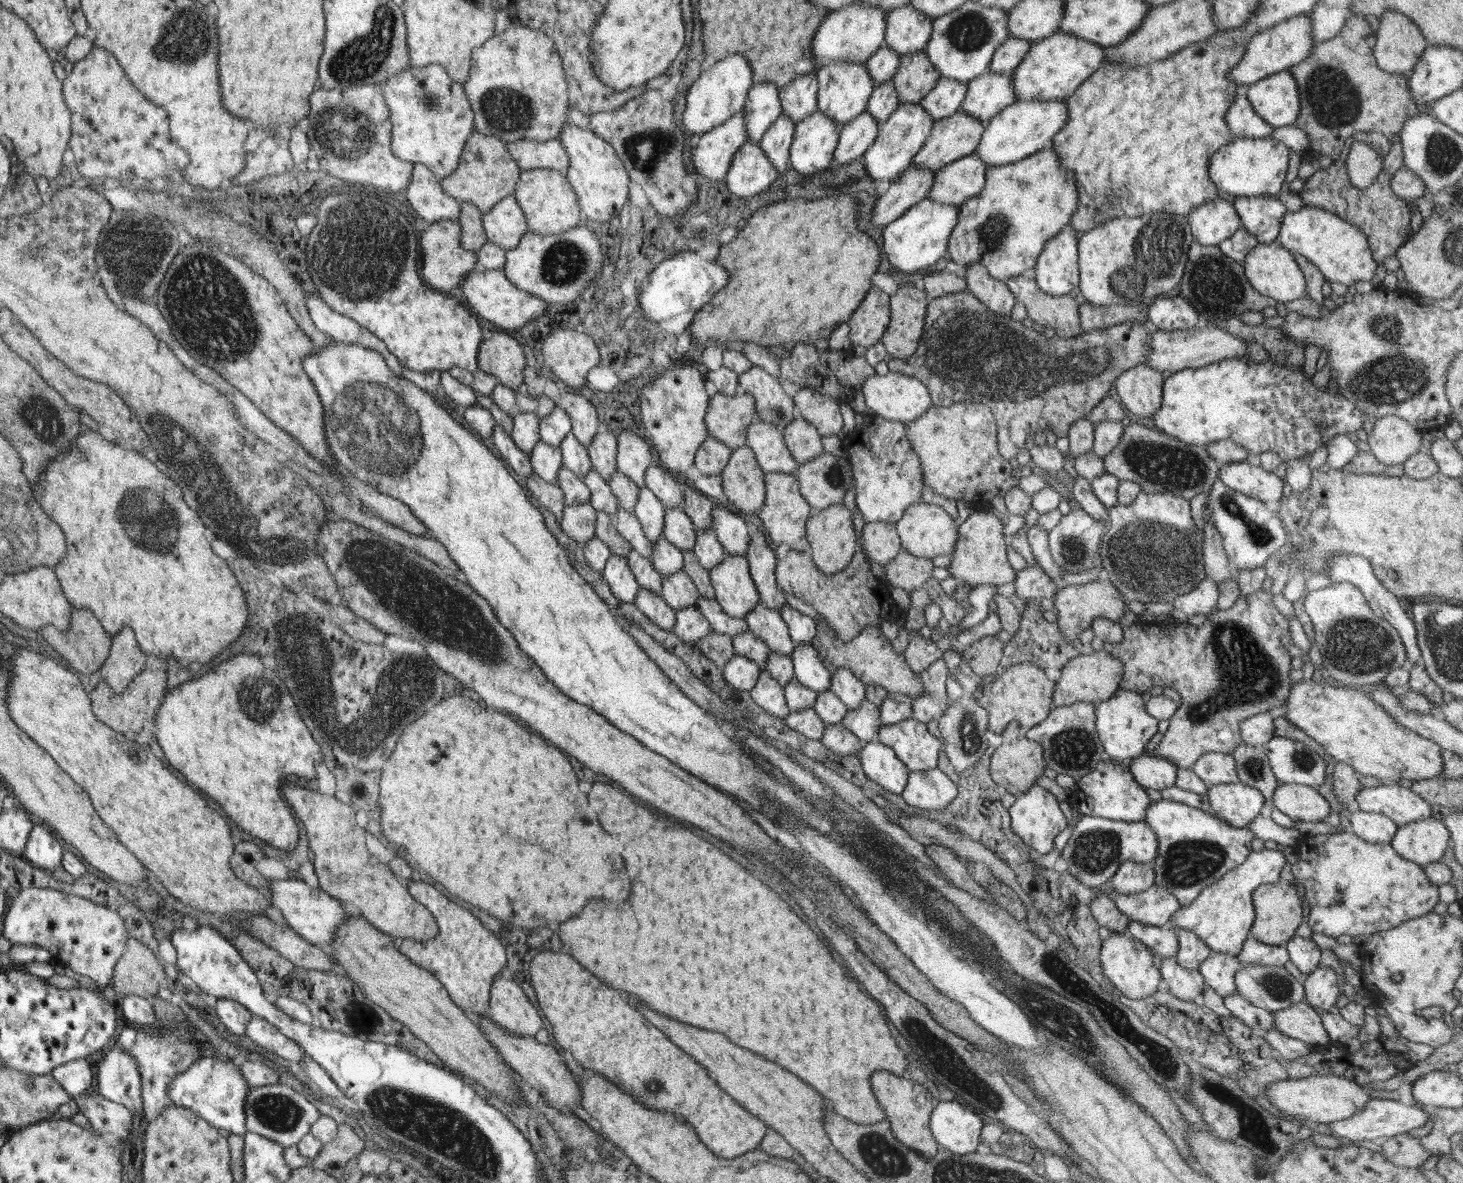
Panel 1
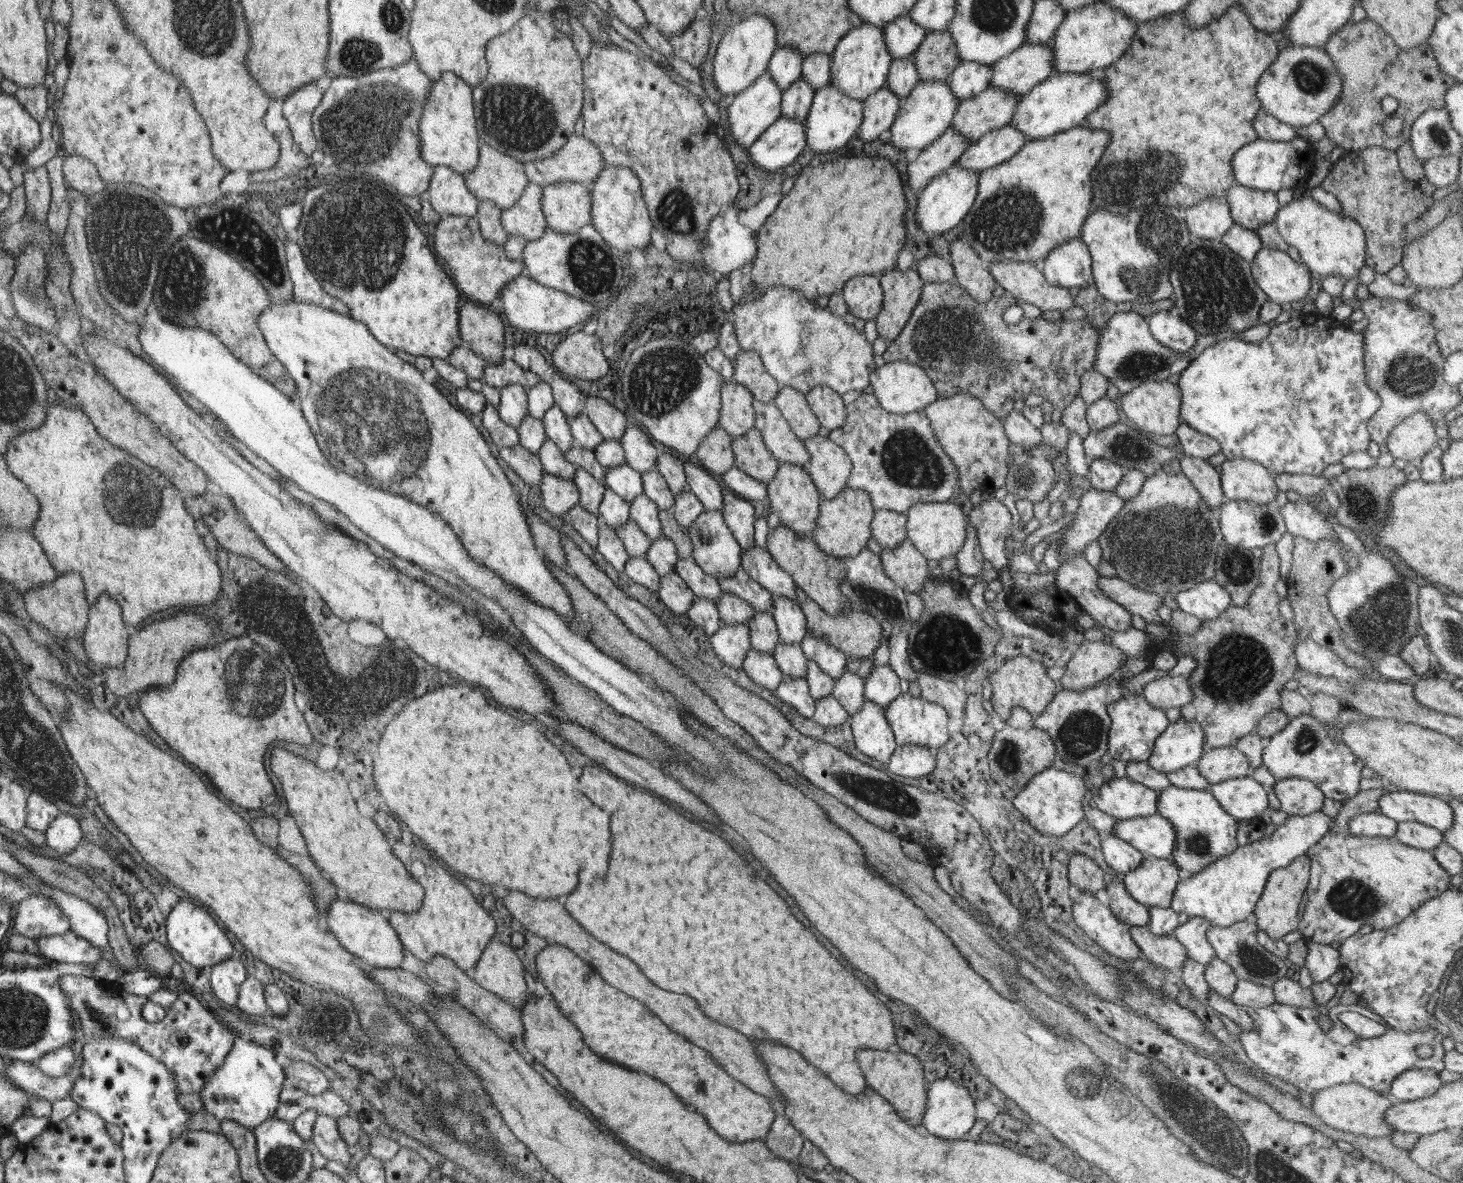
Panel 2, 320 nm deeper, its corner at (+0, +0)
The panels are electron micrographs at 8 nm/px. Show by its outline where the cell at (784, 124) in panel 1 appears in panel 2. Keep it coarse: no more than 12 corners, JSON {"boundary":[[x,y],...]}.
{"boundary":[[800,77],[782,92],[782,116],[804,122],[815,90]]}

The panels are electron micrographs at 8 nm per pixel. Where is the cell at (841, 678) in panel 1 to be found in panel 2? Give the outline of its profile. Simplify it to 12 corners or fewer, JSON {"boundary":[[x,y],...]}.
{"boundary":[[808,630],[801,640],[807,659],[834,680],[848,656]]}

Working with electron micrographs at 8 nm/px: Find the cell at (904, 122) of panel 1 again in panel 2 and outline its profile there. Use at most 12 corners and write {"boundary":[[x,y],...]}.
{"boundary":[[947,81],[902,99],[885,138],[907,154],[948,130],[959,101]]}

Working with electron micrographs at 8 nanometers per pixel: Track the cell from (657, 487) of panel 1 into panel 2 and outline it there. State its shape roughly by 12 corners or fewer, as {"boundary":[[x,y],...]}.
{"boundary":[[628,422],[619,442],[640,474],[654,470],[656,446]]}

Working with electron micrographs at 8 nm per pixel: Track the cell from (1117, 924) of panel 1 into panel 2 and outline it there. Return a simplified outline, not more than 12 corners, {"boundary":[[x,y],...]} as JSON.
{"boundary":[[1088,855],[1069,858],[1068,878],[1093,895],[1105,888],[1104,871]]}

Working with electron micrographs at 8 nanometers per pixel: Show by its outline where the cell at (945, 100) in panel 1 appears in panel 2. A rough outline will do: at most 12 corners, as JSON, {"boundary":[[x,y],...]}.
{"boundary":[[962,61],[947,80],[960,101],[990,87],[990,66]]}

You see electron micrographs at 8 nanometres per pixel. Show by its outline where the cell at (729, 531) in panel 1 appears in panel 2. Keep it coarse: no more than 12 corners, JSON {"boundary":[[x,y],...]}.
{"boundary":[[683,463],[688,490],[706,511],[721,512],[716,479],[702,466]]}

